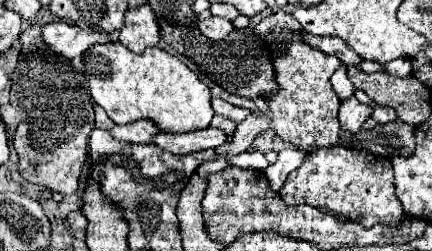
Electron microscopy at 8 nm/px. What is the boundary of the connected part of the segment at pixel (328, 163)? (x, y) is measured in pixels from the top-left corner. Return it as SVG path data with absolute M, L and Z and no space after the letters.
M344 146L310 152L302 166L290 172L280 190L280 198L288 206L308 204L344 216L346 220L358 222L364 228L372 228L374 224L398 226L404 212L394 192L394 174L390 160L366 150L352 150Z

